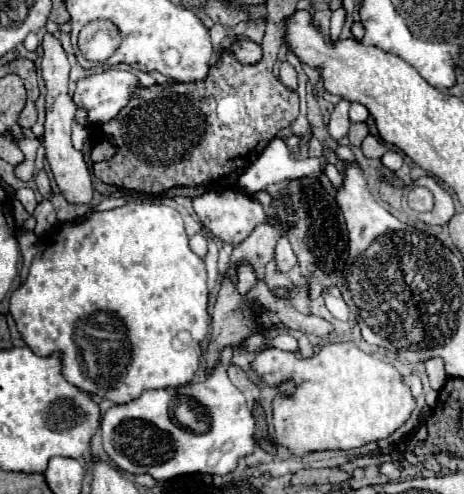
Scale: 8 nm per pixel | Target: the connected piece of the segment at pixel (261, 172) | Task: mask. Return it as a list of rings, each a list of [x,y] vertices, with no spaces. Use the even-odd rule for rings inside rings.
[[[273,138],[263,150],[263,154],[245,170],[245,174],[241,174],[237,186],[247,194],[255,194],[275,182],[283,182],[289,178],[303,178],[303,176],[315,178],[319,174],[323,174],[319,158],[293,162],[287,154],[285,144],[279,144],[279,138]]]

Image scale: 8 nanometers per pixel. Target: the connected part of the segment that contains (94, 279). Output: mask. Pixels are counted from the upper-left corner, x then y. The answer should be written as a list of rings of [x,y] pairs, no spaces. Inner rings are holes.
[[[127,202],[121,208],[113,208],[109,212],[93,212],[91,218],[87,218],[83,224],[61,224],[59,230],[50,234],[38,249],[33,258],[33,264],[29,268],[29,276],[25,284],[11,296],[9,312],[17,322],[17,328],[21,332],[21,338],[25,344],[37,354],[47,356],[51,352],[63,352],[63,374],[65,378],[75,384],[77,388],[105,398],[113,400],[115,404],[127,404],[135,398],[139,398],[145,390],[153,388],[169,388],[169,386],[183,386],[187,384],[195,370],[199,368],[199,358],[203,350],[203,340],[209,332],[209,312],[207,312],[207,270],[203,260],[191,252],[187,244],[187,234],[183,228],[181,214],[165,204],[155,202]]]

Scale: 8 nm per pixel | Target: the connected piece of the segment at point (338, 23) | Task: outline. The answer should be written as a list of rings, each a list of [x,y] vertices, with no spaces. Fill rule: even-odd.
[[[343,6],[333,12],[333,16],[331,16],[331,38],[333,40],[339,38],[341,30],[343,30],[343,24],[345,24],[345,18],[347,18],[347,12],[345,12]]]

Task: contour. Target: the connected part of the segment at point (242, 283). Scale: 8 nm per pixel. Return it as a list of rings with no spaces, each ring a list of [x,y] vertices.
[[[243,264],[241,268],[239,268],[239,276],[237,276],[237,288],[239,288],[239,292],[241,294],[245,294],[247,290],[251,290],[253,286],[255,286],[255,272],[253,272],[253,268],[251,266],[247,266],[247,264]]]

